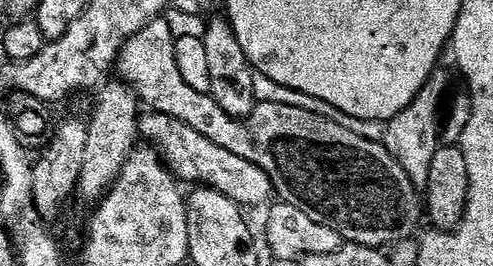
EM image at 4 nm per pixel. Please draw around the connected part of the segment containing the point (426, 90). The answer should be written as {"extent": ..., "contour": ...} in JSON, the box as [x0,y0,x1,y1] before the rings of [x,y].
{"extent":[384,73,444,189],"contour":[[[437,73],[429,79],[411,105],[398,117],[389,119],[384,128],[384,148],[406,169],[410,181],[417,189],[427,188],[430,165],[434,162],[434,153],[442,146],[442,115],[440,106],[444,103],[443,74]]]}

